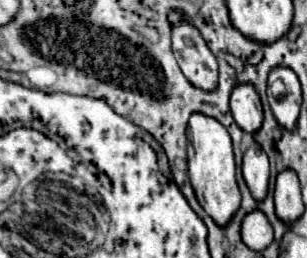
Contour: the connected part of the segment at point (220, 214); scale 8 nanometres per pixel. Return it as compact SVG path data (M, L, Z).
M195 112L187 124L187 140L195 150L193 154L189 152L189 180L197 194L197 200L219 226L225 226L241 204L241 194L235 180L235 158L233 158L231 136L221 122L201 112Z

